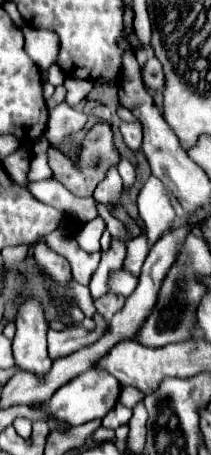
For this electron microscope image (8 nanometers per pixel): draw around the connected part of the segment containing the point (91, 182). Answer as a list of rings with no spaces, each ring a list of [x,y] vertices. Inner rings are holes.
[[[98,122],[90,128],[90,132],[86,134],[84,142],[82,142],[82,152],[80,152],[80,162],[72,162],[64,152],[50,148],[48,150],[48,164],[54,172],[54,178],[64,184],[72,194],[76,196],[92,196],[94,188],[98,186],[98,182],[104,178],[106,170],[112,164],[118,164],[118,150],[114,148],[114,140],[112,140],[112,128],[104,122]]]

